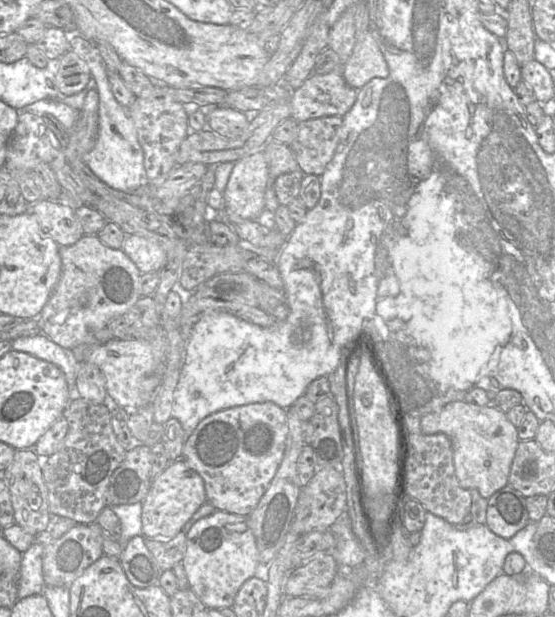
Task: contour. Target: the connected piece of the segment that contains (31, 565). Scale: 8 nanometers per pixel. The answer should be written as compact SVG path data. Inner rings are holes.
M35 541L23 553L18 582L18 599L42 594L47 586L43 578L43 551L44 545Z

